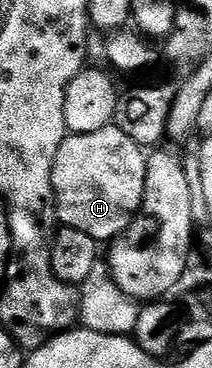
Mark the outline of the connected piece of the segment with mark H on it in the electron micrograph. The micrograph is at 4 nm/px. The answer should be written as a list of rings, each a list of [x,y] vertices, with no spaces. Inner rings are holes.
[[[113,126],[92,134],[67,135],[52,170],[57,223],[81,230],[93,240],[113,242],[133,222],[142,205],[146,158],[142,145]]]

